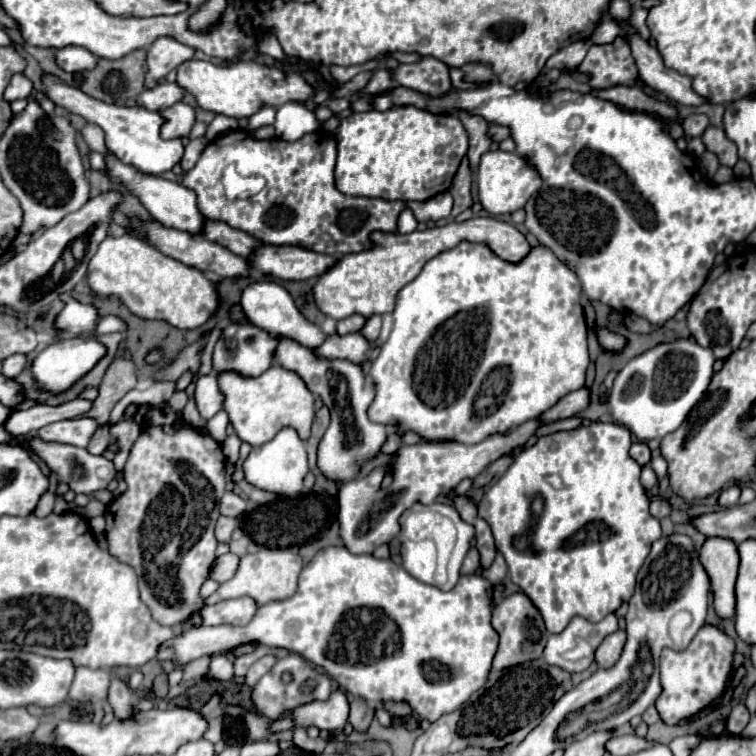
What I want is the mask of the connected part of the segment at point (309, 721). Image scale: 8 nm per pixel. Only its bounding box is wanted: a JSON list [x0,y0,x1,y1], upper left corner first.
[272,691,348,731]

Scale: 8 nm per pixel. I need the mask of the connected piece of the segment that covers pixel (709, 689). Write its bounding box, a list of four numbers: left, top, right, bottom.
[654,625,736,725]

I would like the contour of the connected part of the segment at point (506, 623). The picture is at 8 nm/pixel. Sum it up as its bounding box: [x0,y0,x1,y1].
[490,593,548,671]

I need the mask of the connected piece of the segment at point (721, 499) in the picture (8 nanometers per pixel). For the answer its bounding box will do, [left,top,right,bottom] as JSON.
[718,485,740,507]

